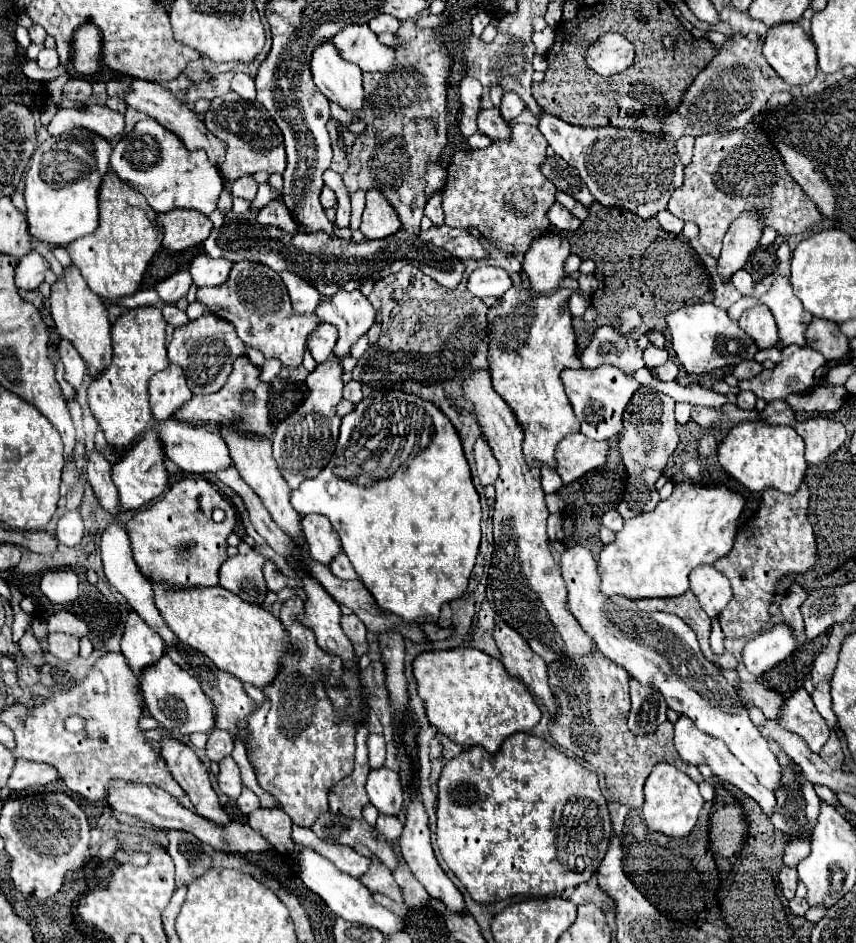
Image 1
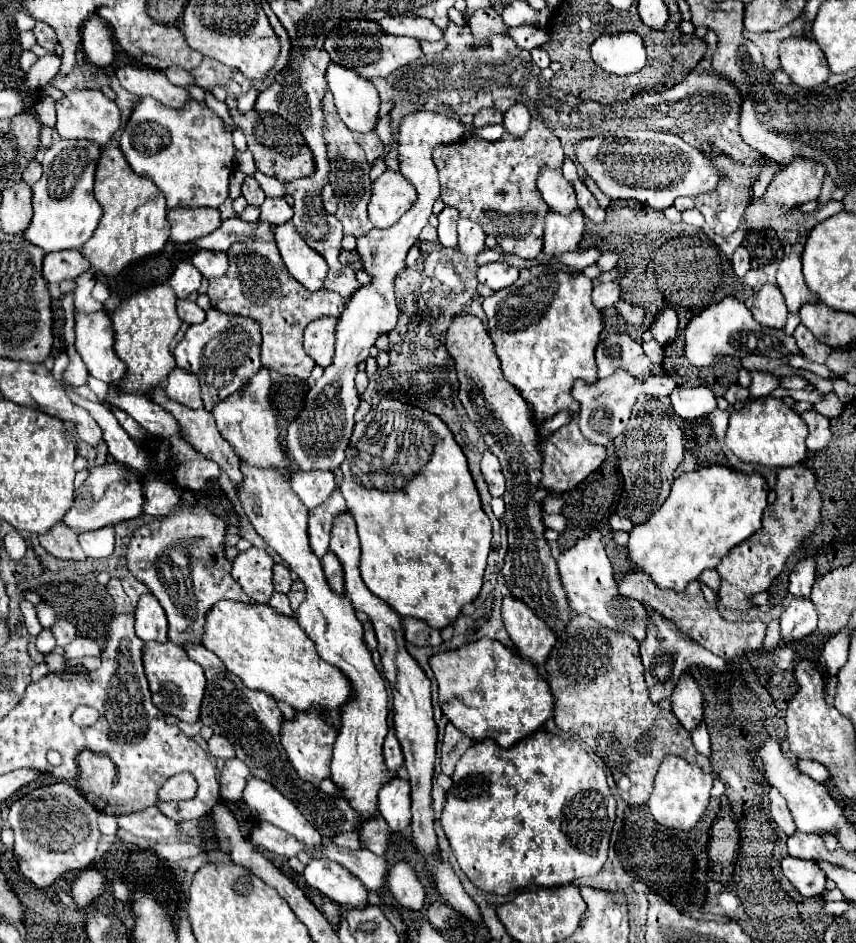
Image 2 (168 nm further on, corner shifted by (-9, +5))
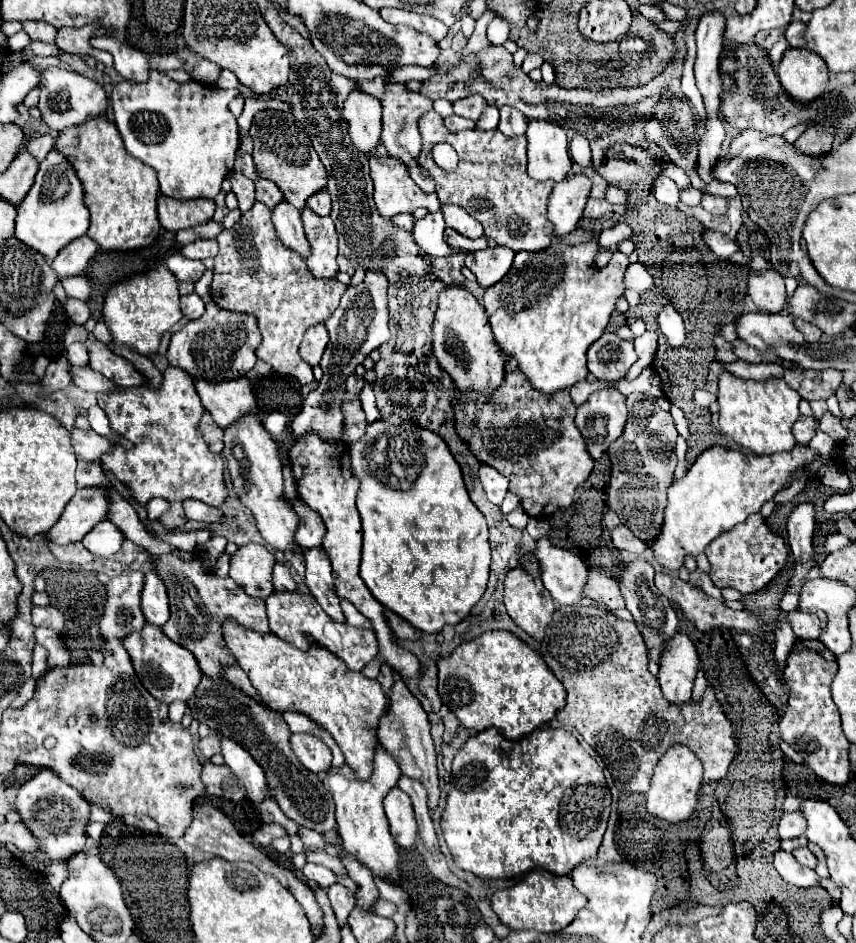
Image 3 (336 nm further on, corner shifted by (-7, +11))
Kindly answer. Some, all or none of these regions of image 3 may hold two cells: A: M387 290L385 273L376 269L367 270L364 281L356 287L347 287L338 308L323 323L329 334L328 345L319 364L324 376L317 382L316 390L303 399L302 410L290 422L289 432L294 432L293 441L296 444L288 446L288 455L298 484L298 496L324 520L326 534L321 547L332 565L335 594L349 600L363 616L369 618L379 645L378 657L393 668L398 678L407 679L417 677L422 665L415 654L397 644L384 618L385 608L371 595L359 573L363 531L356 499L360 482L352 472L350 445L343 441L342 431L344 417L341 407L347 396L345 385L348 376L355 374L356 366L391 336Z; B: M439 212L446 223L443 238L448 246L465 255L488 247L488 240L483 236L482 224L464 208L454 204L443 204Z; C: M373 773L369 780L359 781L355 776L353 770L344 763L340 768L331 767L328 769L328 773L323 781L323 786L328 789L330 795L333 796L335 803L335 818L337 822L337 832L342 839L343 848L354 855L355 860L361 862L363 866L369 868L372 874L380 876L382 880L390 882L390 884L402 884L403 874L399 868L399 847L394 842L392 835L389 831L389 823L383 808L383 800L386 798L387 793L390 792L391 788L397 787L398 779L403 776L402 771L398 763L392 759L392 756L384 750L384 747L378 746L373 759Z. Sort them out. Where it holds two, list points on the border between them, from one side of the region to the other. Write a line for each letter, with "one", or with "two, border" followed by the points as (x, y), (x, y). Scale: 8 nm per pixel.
A: two, border (294, 438), (304, 433), (315, 431), (326, 439), (342, 441)
B: two, border (446, 227), (451, 227), (465, 237), (476, 238), (482, 236)
C: one

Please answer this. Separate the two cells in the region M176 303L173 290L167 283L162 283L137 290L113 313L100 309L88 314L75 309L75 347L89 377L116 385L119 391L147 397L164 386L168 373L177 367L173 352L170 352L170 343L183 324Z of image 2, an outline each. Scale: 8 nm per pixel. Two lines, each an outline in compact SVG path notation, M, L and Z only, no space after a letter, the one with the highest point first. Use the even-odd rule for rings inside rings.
M167 283L152 285L145 289L137 290L133 295L124 299L116 310L111 313L114 328L114 350L118 358L126 364L126 375L116 384L119 391L151 397L157 388L164 386L168 373L177 367L173 352L170 352L170 343L180 330L183 320L176 310L177 297Z
M100 309L97 313L84 313L74 310L75 347L82 357L89 377L94 377L109 385L116 385L126 375L126 364L118 358L114 350L114 328L111 320L111 313Z

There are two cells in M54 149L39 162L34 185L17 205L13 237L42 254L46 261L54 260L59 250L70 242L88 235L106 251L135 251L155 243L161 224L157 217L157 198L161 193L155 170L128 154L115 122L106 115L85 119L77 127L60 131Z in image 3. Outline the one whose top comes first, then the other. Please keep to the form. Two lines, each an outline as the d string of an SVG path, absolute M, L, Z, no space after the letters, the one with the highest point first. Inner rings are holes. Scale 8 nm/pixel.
M91 115L85 119L85 123L60 131L57 138L54 149L61 151L73 165L76 177L84 189L84 204L90 212L87 235L106 251L135 251L155 243L161 230L157 217L157 198L161 193L158 177L154 168L128 154L115 122L110 121L106 115Z
M52 149L46 159L39 162L34 185L17 205L13 237L42 254L46 261L54 260L59 250L70 242L87 235L90 226L90 212L84 204L84 189L76 177L73 165L61 151Z

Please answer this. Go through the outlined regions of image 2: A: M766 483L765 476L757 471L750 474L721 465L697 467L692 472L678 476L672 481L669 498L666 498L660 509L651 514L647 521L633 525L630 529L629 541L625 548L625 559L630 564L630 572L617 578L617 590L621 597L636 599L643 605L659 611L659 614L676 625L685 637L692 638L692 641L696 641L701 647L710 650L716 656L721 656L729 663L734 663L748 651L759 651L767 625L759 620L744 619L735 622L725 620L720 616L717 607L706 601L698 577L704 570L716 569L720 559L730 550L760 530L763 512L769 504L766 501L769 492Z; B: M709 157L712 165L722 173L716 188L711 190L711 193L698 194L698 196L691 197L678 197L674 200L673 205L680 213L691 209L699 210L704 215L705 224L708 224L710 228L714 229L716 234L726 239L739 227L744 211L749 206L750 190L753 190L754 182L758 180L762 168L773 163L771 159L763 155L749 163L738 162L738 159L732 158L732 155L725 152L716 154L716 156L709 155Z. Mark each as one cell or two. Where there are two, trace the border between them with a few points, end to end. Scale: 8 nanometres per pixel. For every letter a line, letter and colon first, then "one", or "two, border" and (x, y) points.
A: two, border (630, 571), (645, 573), (662, 589), (682, 590), (690, 581), (697, 580)
B: one

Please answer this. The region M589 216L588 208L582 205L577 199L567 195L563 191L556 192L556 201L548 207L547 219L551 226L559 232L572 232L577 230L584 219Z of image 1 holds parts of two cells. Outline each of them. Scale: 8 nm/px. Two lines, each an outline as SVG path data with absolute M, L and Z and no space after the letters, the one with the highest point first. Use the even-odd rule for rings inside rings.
M558 190L556 192L556 201L559 204L563 204L563 207L570 211L573 216L577 217L577 219L580 219L581 222L589 216L588 208L585 208L577 199L574 199L571 195L567 195L563 191Z
M554 201L551 207L548 207L547 219L549 219L551 226L555 227L559 232L572 232L581 226L581 220L573 216L563 204Z

